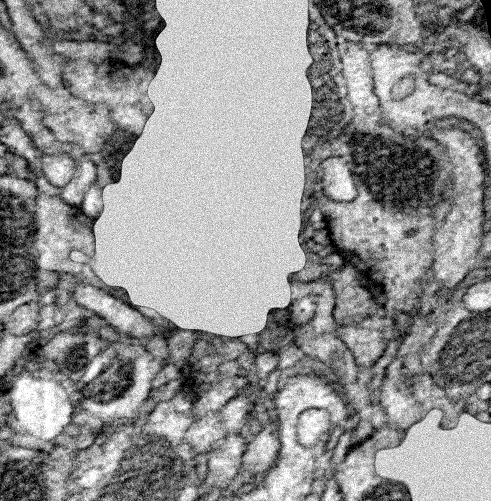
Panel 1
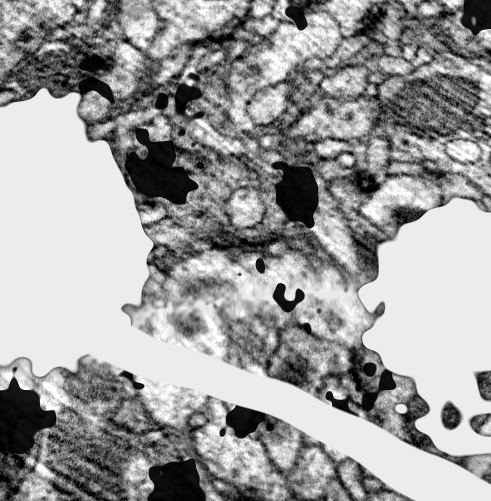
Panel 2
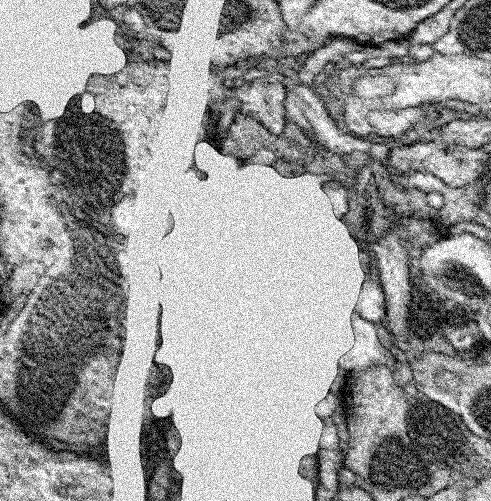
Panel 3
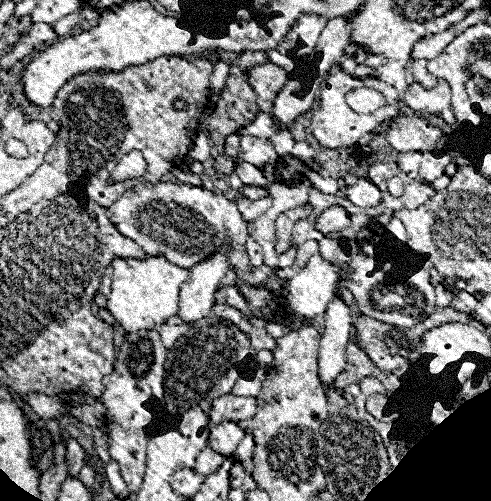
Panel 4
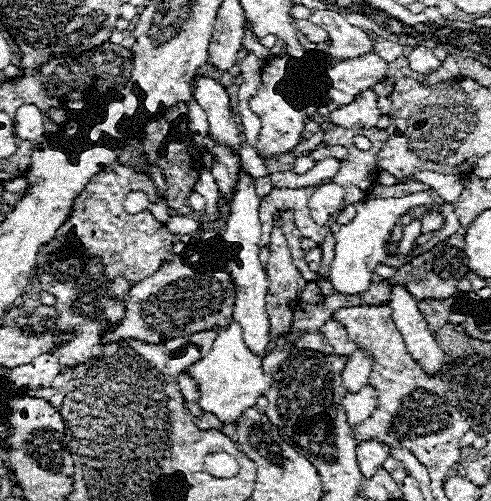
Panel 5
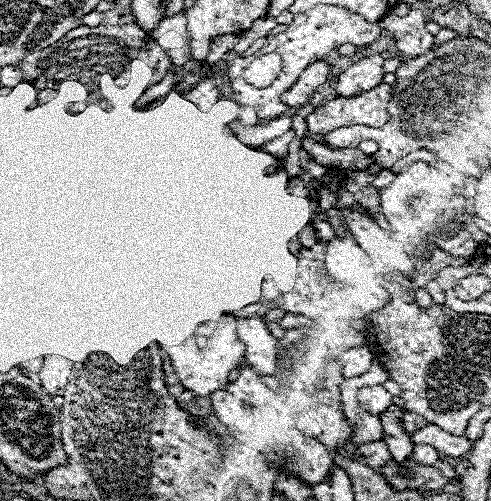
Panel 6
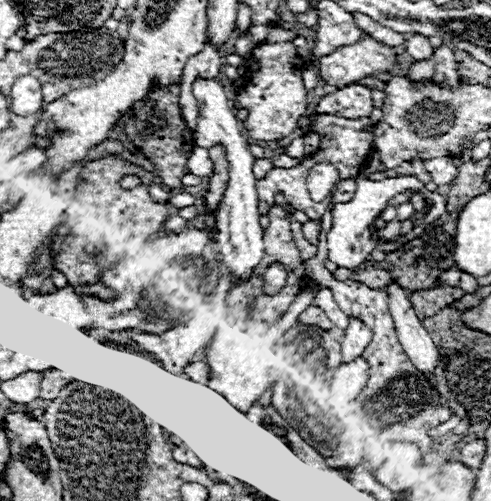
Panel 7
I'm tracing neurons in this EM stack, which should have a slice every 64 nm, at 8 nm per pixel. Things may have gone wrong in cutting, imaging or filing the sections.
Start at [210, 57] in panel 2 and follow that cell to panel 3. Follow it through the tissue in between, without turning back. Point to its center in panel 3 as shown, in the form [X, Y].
[391, 50]

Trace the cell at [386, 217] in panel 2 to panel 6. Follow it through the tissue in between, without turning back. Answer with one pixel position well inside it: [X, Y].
[421, 179]

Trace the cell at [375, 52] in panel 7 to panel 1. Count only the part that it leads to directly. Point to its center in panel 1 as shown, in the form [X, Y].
[261, 452]

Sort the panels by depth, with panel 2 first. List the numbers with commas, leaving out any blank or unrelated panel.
2, 3, 6, 1, 4, 5, 7

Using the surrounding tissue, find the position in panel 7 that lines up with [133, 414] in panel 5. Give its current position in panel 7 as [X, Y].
[114, 430]

